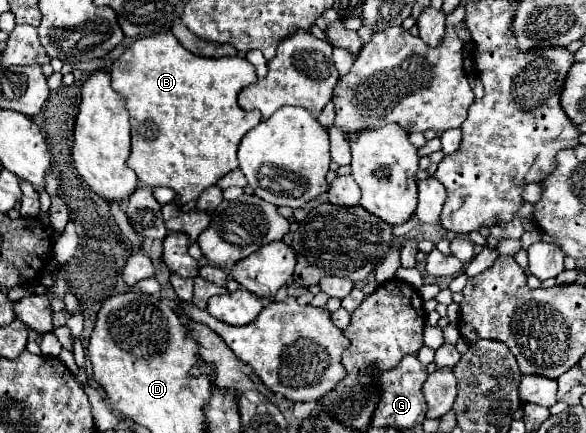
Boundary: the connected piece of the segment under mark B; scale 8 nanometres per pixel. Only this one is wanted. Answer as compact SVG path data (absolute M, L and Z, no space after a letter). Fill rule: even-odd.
M171 31L137 39L111 65L111 87L125 99L131 121L131 155L127 165L137 173L139 183L149 187L173 189L181 203L189 203L207 187L215 185L223 175L233 171L237 161L237 147L243 135L262 120L258 110L243 111L237 105L237 95L247 85L255 83L253 65L243 57L205 59L189 53Z

